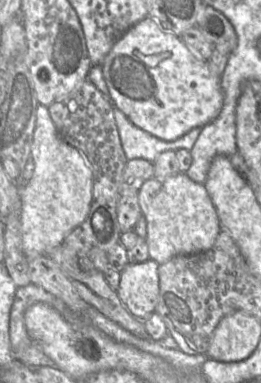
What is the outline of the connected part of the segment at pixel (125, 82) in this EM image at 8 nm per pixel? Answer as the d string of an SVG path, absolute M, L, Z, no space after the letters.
M150 16L145 17L131 27L112 47L102 63L102 73L107 84L109 93L121 112L138 128L151 135L164 140L174 141L185 135L195 127L203 127L217 118L223 106L223 93L220 85L220 78L213 74L208 61L197 58L181 40L181 37L164 30L158 22Z

